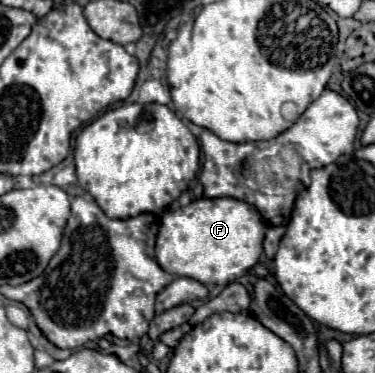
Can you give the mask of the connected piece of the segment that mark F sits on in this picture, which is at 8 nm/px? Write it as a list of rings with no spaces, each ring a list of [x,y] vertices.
[[[198,199],[186,207],[161,215],[156,237],[156,261],[178,277],[190,277],[204,285],[228,285],[252,269],[262,255],[266,225],[254,205],[238,199]]]

